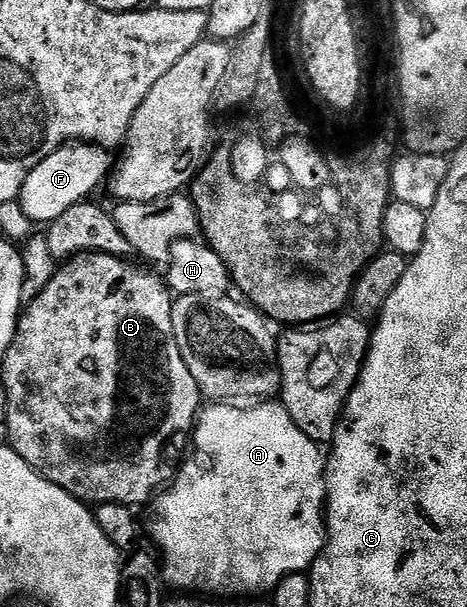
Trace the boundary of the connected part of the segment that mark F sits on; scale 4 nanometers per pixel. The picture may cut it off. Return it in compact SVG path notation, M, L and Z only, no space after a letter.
M73 143L58 147L52 155L46 155L29 173L21 189L17 202L23 207L32 224L50 225L65 209L90 200L99 186L108 182L113 170L113 155L106 147L96 147L93 143Z

